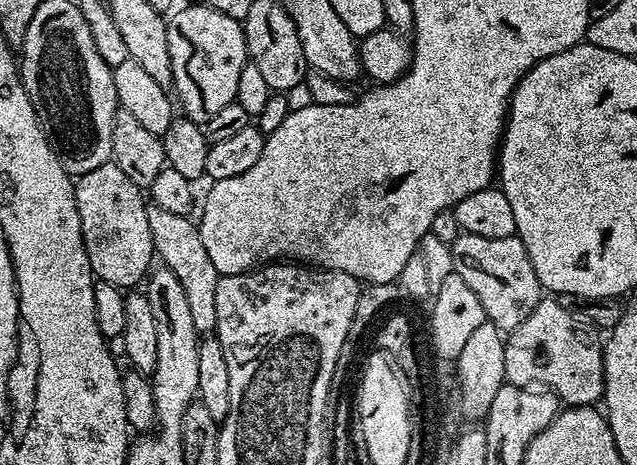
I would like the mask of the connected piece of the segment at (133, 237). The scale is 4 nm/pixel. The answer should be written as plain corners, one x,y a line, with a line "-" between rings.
111,160
100,164
100,168
92,168
92,172
77,175
74,199
76,212
80,212
88,264
95,279
123,288
137,287
134,285
138,281
139,285
151,273
156,262
152,231
148,228
148,202
143,191

